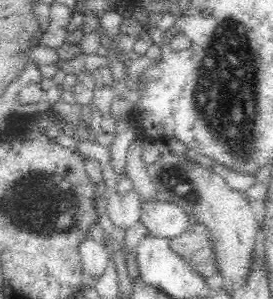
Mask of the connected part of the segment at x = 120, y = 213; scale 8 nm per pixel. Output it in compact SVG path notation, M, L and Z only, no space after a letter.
M132 187L122 196L111 191L107 204L109 219L115 226L127 230L134 226L142 216L145 199Z

